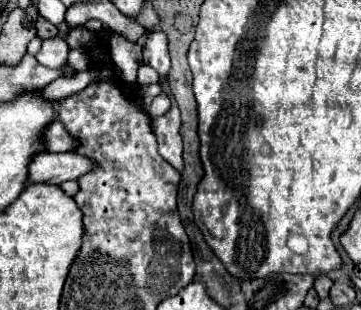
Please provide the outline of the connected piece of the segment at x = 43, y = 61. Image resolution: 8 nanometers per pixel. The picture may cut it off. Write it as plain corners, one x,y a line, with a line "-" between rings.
63,21
58,28
59,31
54,39
46,39
46,41
44,41
44,45
42,45
42,49
38,51
36,59
38,59
40,65
50,67
50,69
60,69
64,77
72,77
72,75
76,73
76,69
68,65
68,51
70,51
70,49
68,49
68,45
64,43
64,37
70,27

